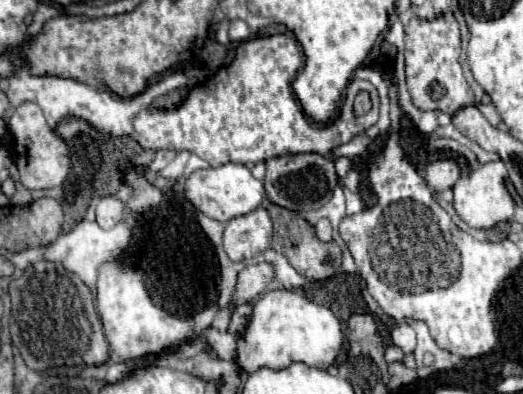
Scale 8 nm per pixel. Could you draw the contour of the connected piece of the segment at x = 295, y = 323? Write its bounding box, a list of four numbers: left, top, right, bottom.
[237,291,343,375]

